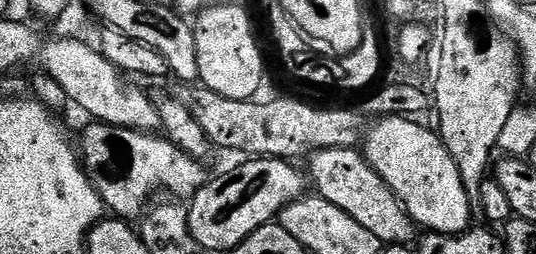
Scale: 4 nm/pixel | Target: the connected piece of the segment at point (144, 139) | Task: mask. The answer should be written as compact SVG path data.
M101 122L87 123L82 132L80 159L86 175L93 182L103 205L110 208L119 220L134 222L147 211L151 203L150 192L163 188L174 198L193 198L207 183L208 175L203 161L193 160L184 150L180 150L172 141L158 134L133 132L130 128L121 128Z

